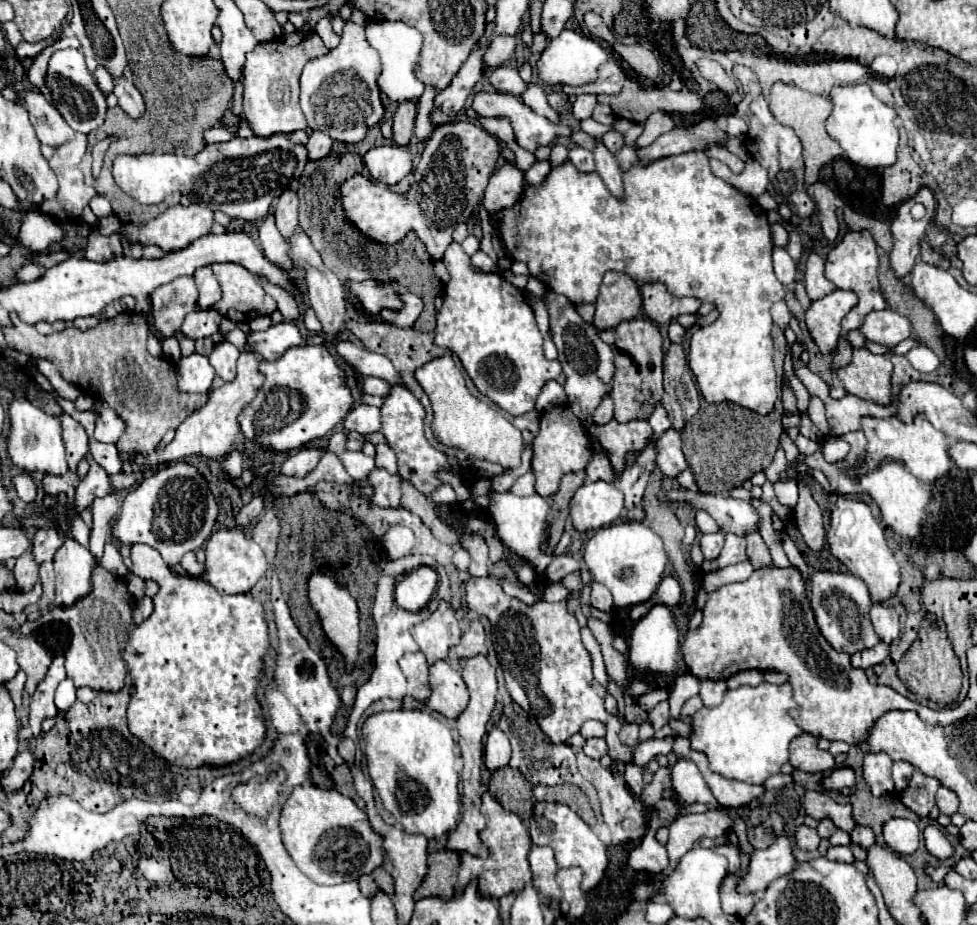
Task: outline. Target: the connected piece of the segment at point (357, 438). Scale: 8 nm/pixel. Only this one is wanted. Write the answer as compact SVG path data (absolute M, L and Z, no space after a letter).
M350 431L350 433L346 435L346 449L350 449L350 451L362 451L364 443L366 443L364 435L360 435L360 433L356 433L356 431Z

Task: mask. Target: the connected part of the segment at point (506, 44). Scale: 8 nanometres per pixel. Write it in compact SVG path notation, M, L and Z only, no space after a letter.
M494 35L490 45L488 45L488 49L486 49L486 53L484 53L484 57L482 57L484 67L492 67L494 69L494 67L500 67L506 61L510 61L514 51L516 51L516 45L518 45L516 37Z

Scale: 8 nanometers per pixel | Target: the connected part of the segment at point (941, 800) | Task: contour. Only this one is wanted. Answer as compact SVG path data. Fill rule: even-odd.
M942 785L938 789L938 793L936 793L936 805L938 805L940 813L950 817L950 815L954 815L958 811L958 797L956 797L956 793L952 789Z

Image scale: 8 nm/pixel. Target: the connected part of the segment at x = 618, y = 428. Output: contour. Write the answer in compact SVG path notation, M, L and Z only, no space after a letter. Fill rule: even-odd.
M612 419L604 425L592 425L592 435L606 449L612 467L622 473L626 467L624 457L628 449L644 449L654 433L646 419L632 419L628 423L618 423L616 419Z

